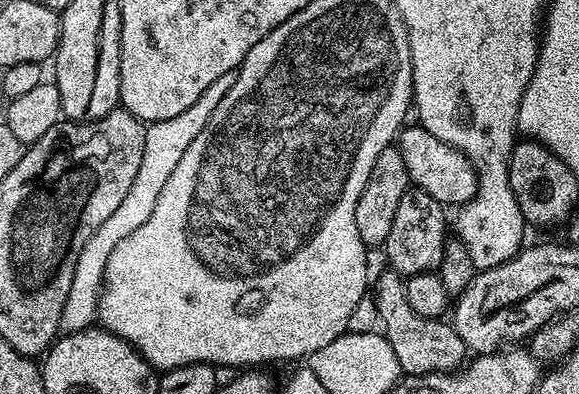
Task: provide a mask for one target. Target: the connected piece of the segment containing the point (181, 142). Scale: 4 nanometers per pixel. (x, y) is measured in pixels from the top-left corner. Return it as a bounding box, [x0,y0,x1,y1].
[59,70,237,333]

